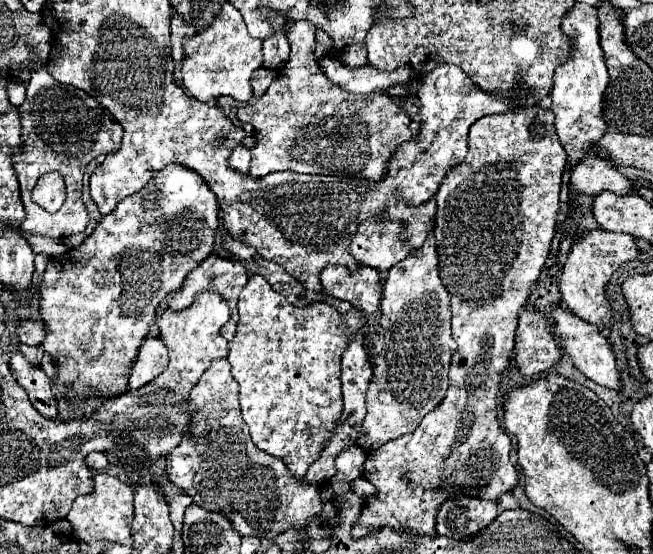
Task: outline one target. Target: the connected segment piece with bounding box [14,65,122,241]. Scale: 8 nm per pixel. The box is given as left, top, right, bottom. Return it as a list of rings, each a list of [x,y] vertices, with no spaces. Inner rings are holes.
[[[48,65],[32,73],[20,113],[24,151],[14,157],[14,169],[20,181],[20,195],[26,213],[20,229],[30,235],[44,235],[54,241],[64,241],[72,233],[82,233],[88,225],[88,211],[82,201],[82,175],[86,165],[100,153],[114,153],[114,149],[120,147],[122,127],[112,121],[114,117],[102,109],[92,95],[52,79]],[[50,171],[62,173],[66,183],[66,201],[56,213],[48,213],[30,201],[30,181],[38,181],[40,175]]]

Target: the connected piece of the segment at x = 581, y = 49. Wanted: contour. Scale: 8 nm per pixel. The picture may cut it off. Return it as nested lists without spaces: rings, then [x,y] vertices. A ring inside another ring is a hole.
[[[574,3],[560,23],[562,33],[570,39],[570,53],[562,65],[556,67],[552,95],[552,111],[556,115],[554,127],[568,153],[568,167],[582,159],[594,141],[606,133],[602,117],[602,93],[608,85],[608,69],[604,65],[600,35],[598,35],[598,9],[584,3]]]

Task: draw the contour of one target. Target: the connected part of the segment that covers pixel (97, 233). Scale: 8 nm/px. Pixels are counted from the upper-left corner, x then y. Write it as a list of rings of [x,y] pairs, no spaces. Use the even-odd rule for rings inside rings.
[[[172,163],[172,165],[166,165],[160,173],[156,173],[156,177],[144,187],[140,189],[138,193],[134,195],[128,195],[124,197],[116,209],[112,213],[108,213],[100,225],[94,229],[94,233],[76,249],[70,249],[66,251],[64,255],[60,257],[54,257],[50,259],[46,271],[44,271],[44,287],[42,287],[42,305],[39,305],[40,315],[42,319],[46,321],[48,325],[48,335],[42,343],[42,349],[48,351],[52,357],[56,357],[56,363],[58,363],[58,377],[56,377],[56,387],[58,387],[58,393],[66,395],[66,405],[68,407],[76,407],[76,405],[82,405],[86,401],[90,401],[90,393],[94,397],[102,397],[102,399],[114,399],[118,395],[122,395],[126,389],[128,389],[128,377],[130,377],[130,371],[132,371],[132,365],[134,365],[134,359],[136,359],[136,353],[138,353],[138,347],[142,343],[142,339],[148,335],[150,331],[150,325],[156,321],[156,309],[160,305],[160,301],[178,291],[180,285],[184,283],[184,277],[196,269],[212,251],[214,247],[214,237],[216,237],[216,229],[218,229],[218,203],[216,203],[216,195],[214,191],[208,187],[208,183],[190,167],[182,167],[178,163]]]

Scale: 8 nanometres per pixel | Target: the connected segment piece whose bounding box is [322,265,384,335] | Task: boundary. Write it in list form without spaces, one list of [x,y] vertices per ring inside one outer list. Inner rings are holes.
[[[328,267],[324,269],[322,273],[322,281],[324,281],[324,293],[330,295],[330,297],[336,297],[336,299],[344,299],[344,301],[350,301],[358,311],[364,313],[366,317],[366,335],[376,335],[380,331],[380,299],[382,299],[382,273],[374,267],[362,267],[354,273],[348,273],[348,269],[344,267]]]

